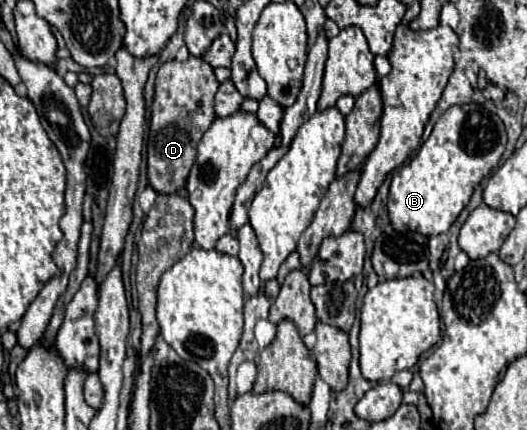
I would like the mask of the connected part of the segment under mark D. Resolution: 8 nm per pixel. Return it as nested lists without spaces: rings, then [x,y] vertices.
[[[198,56],[184,62],[172,60],[160,66],[152,102],[152,122],[148,134],[148,184],[158,194],[178,194],[196,160],[196,148],[204,132],[214,122],[214,94],[218,90],[214,68]]]

